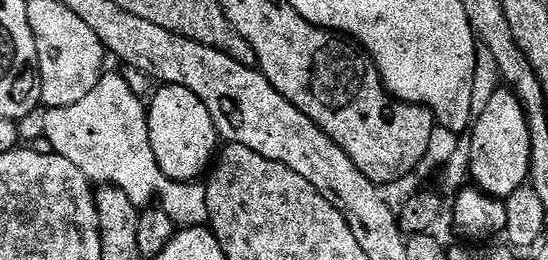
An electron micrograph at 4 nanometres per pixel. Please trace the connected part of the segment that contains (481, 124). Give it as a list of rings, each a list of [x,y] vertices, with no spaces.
[[[499,88],[493,93],[491,100],[487,100],[487,108],[475,115],[467,140],[471,144],[469,176],[476,189],[495,199],[504,200],[529,182],[529,118],[525,115],[523,104],[512,90]]]

